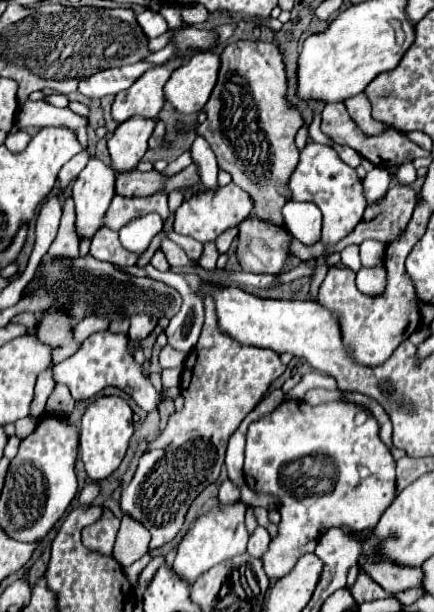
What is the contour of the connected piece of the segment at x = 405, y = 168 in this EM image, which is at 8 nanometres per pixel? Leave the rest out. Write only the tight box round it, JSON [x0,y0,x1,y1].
[395,164,417,184]

